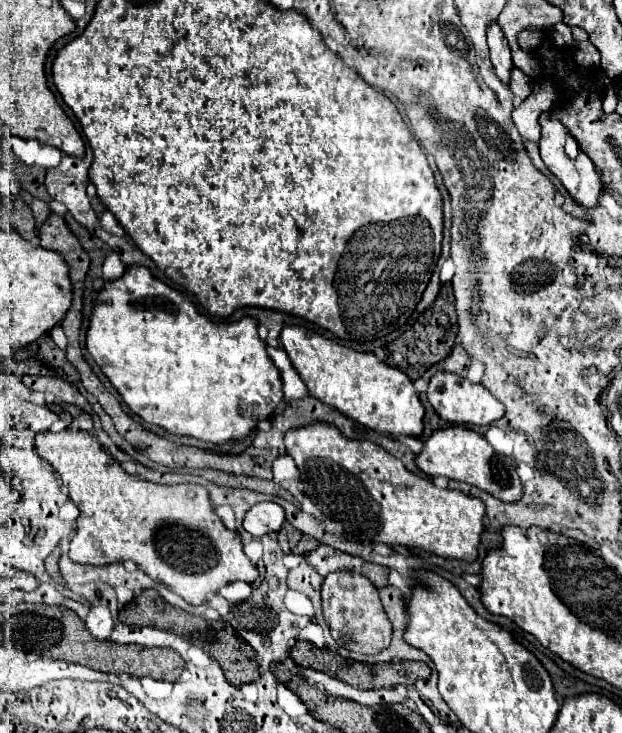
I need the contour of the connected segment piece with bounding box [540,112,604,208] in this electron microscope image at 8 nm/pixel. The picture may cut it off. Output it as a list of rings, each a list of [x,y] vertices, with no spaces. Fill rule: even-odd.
[[[548,112],[540,116],[542,126],[542,138],[540,138],[540,156],[548,170],[562,182],[562,186],[568,190],[572,200],[584,208],[596,208],[600,202],[600,194],[604,192],[602,180],[592,164],[592,160],[580,150],[576,140],[566,132],[566,128],[554,120],[548,118]]]

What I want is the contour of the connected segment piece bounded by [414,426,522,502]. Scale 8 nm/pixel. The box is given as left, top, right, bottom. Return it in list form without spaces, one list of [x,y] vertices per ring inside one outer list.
[[[448,426],[442,430],[434,430],[432,436],[424,442],[424,450],[416,454],[416,466],[428,476],[446,476],[460,482],[468,482],[472,486],[482,488],[498,500],[514,502],[522,496],[522,482],[518,482],[516,468],[512,468],[512,458],[504,456],[504,460],[494,462],[492,446],[474,430],[466,426]]]

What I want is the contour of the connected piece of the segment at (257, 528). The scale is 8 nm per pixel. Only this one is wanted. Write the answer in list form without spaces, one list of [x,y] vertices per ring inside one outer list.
[[[260,502],[246,512],[244,530],[260,538],[260,536],[278,532],[284,522],[286,522],[286,512],[282,506],[274,502]]]

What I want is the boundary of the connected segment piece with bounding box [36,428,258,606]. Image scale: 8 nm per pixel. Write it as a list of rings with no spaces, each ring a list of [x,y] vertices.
[[[62,430],[62,432],[40,432],[36,434],[38,454],[52,464],[60,476],[70,500],[78,506],[80,516],[76,520],[76,534],[70,540],[70,558],[78,564],[104,566],[110,562],[136,562],[152,580],[164,582],[172,592],[182,596],[186,602],[198,606],[206,598],[218,592],[222,586],[242,580],[254,582],[258,578],[258,568],[246,558],[242,540],[238,532],[228,530],[224,522],[214,512],[210,494],[198,484],[156,484],[140,476],[124,472],[124,468],[112,460],[112,456],[102,448],[96,436],[84,430]]]

